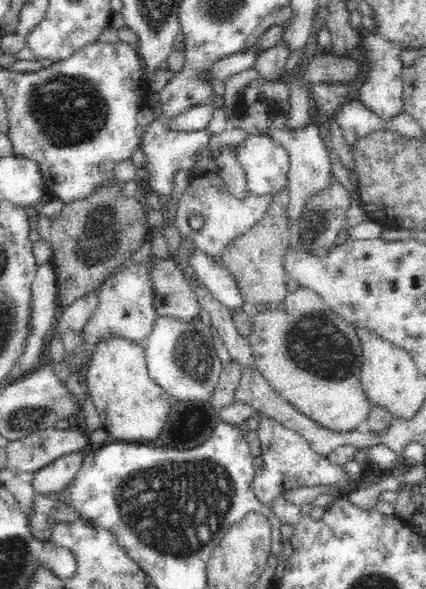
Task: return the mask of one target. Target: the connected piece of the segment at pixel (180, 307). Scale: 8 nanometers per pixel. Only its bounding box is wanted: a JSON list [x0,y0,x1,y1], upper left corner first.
[152,258,206,321]

